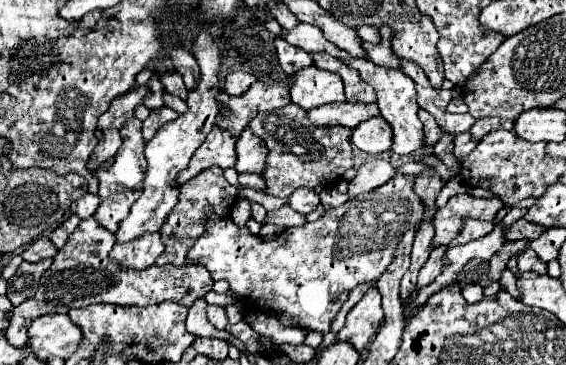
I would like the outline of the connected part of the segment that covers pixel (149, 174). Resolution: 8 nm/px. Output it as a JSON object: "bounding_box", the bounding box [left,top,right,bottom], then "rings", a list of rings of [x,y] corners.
{"bounding_box":[116,33,220,243],"rings":[[[200,33],[192,43],[192,55],[198,61],[200,77],[196,81],[196,87],[192,91],[188,91],[188,99],[186,99],[188,111],[182,113],[176,121],[162,125],[156,131],[156,135],[146,143],[144,157],[148,161],[148,169],[146,169],[146,177],[144,177],[144,183],[142,183],[142,195],[130,207],[130,215],[120,223],[120,229],[116,231],[116,239],[120,243],[138,239],[146,231],[160,231],[164,219],[168,217],[168,213],[178,203],[178,187],[172,187],[172,183],[174,183],[176,175],[188,167],[190,157],[204,143],[204,139],[210,133],[214,119],[218,115],[216,95],[220,93],[220,79],[218,79],[220,49],[218,49],[214,37],[208,35],[208,33]]]}

